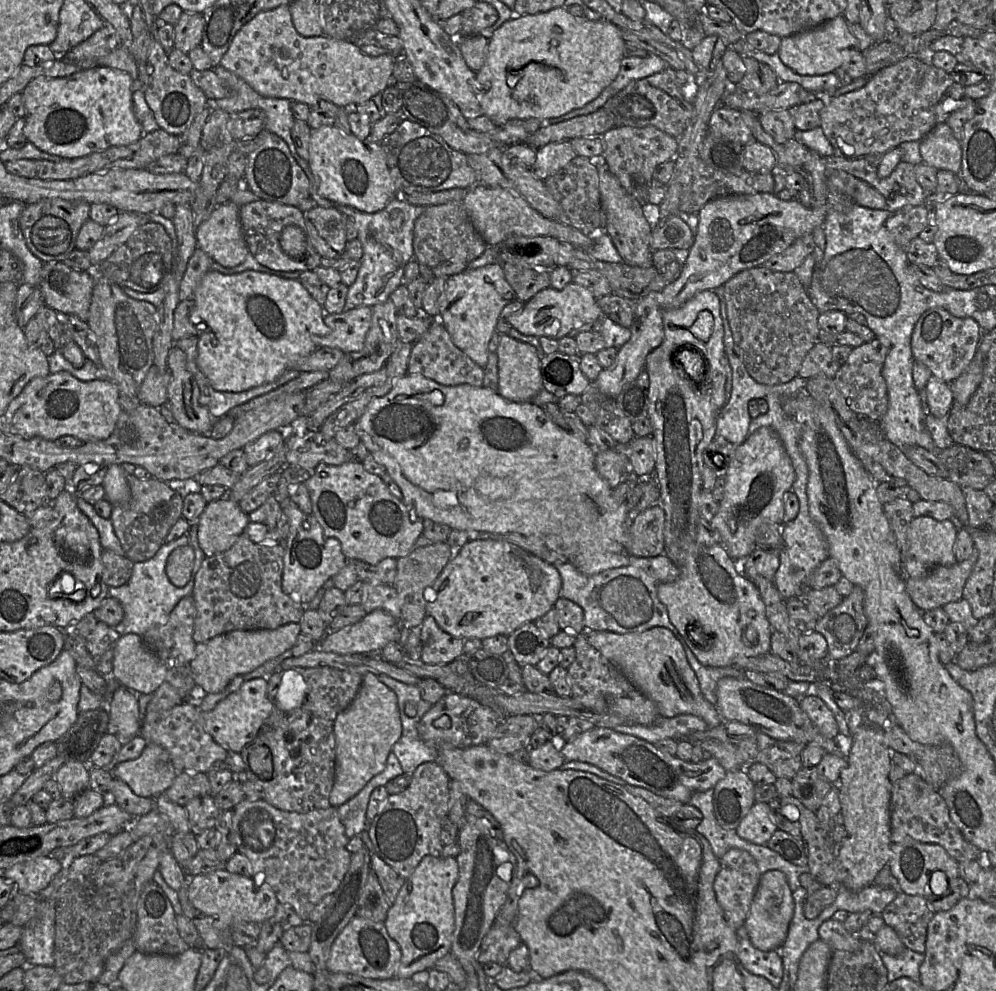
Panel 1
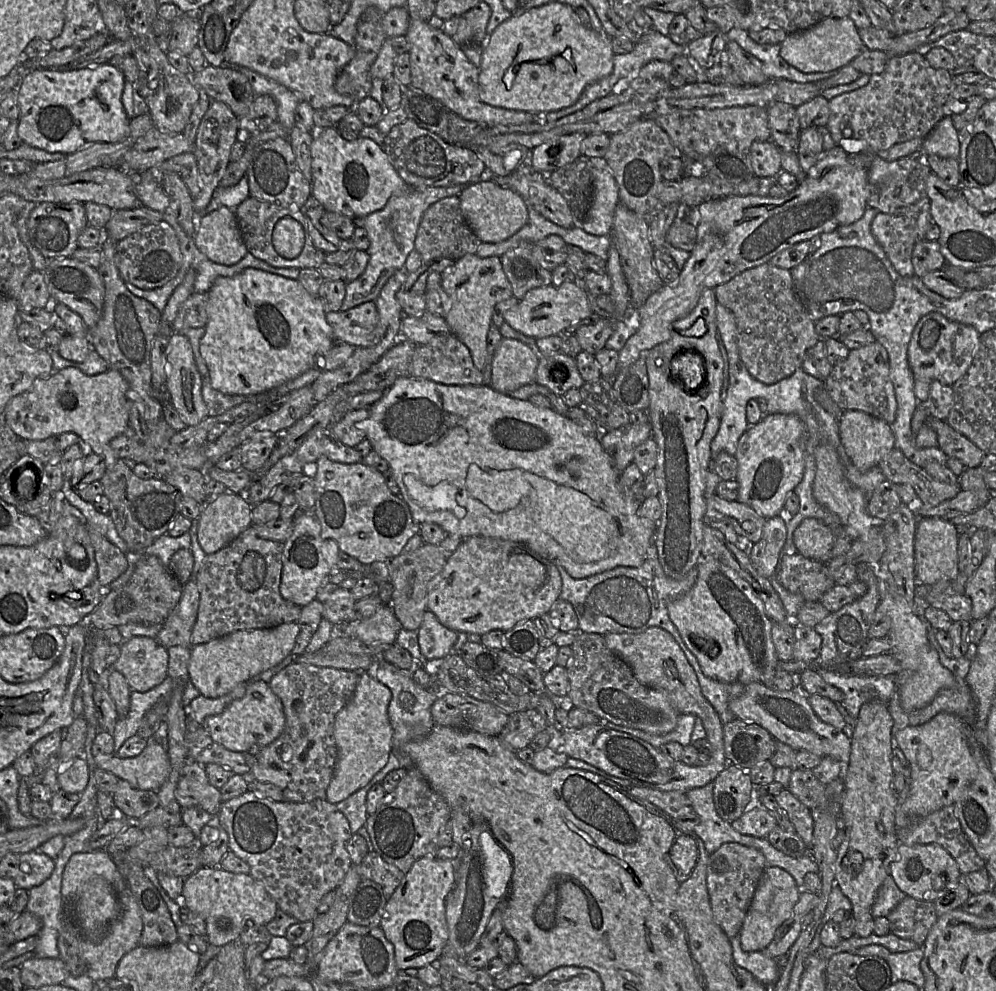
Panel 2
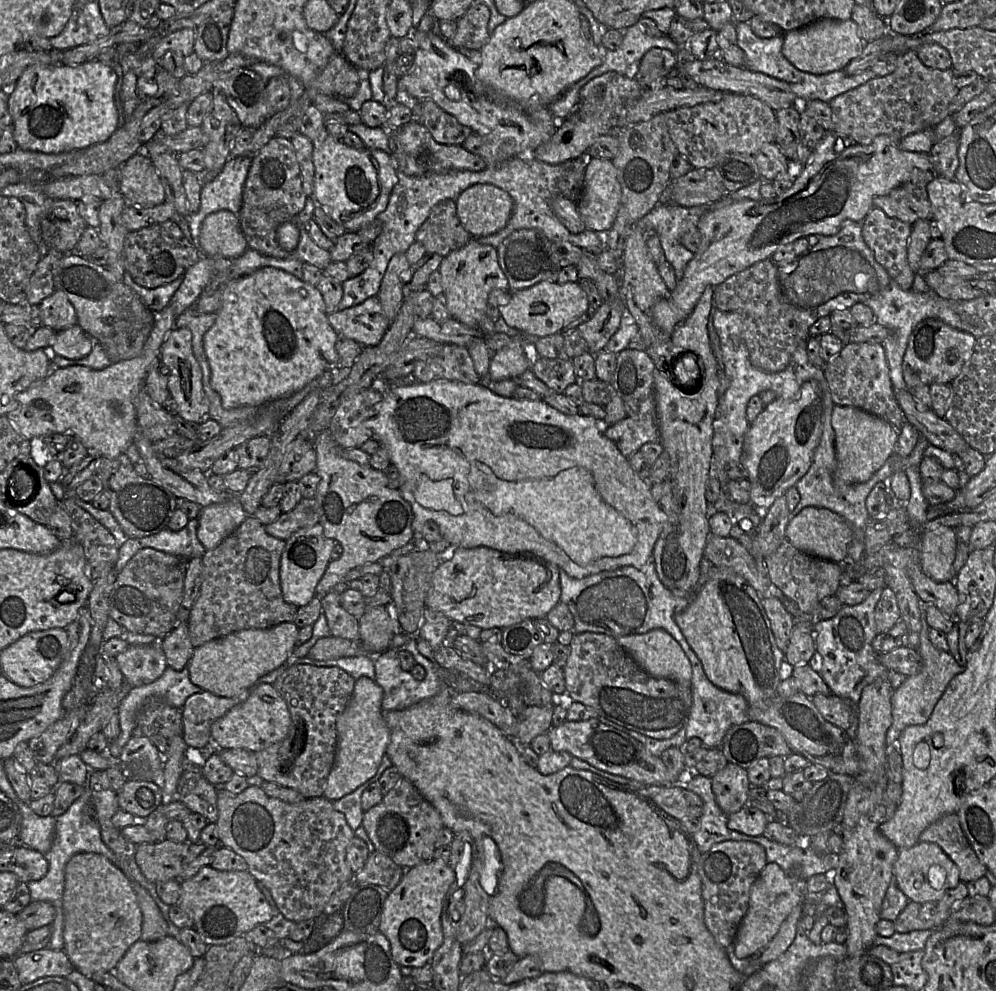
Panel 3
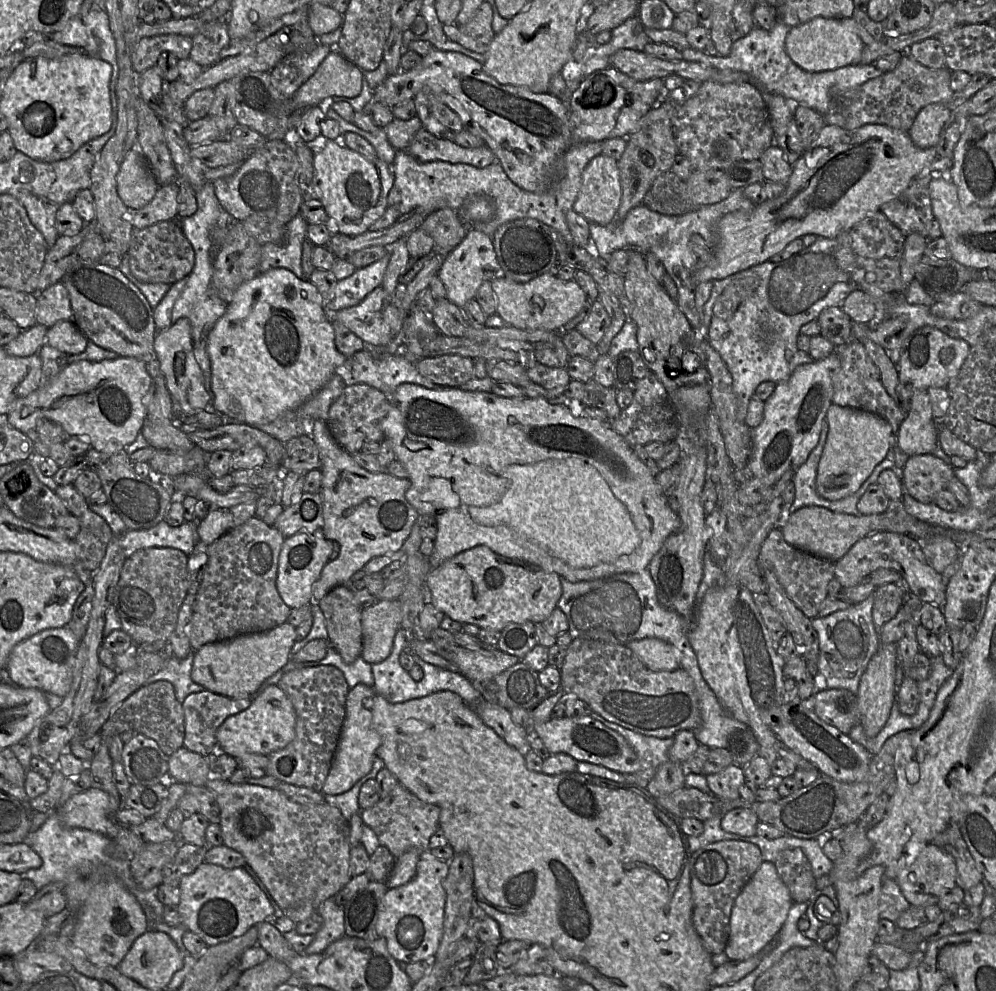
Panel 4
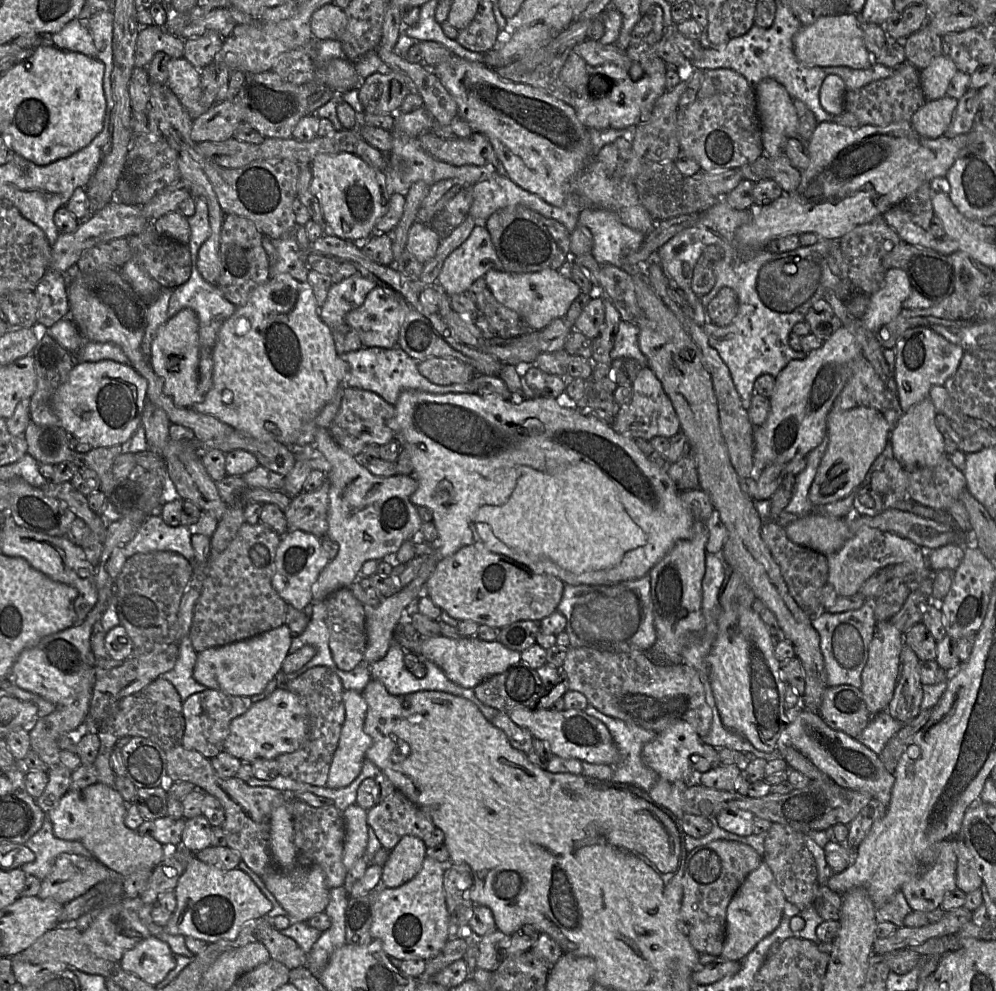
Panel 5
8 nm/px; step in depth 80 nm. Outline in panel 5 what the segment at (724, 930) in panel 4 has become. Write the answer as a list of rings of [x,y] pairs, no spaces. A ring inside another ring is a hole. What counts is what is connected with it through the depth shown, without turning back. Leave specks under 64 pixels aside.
[[[715,840],[688,853],[682,878],[679,921],[691,946],[699,954],[721,955],[727,907],[747,876],[761,863],[762,857],[751,846],[736,841]]]

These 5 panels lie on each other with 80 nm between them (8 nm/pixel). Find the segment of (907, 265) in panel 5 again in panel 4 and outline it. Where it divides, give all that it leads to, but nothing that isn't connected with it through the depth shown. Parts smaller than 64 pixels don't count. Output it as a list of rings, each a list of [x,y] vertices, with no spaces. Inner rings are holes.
[[[923,255],[916,267],[914,279],[935,302],[939,302],[960,291],[967,282],[980,278],[980,271],[966,267],[952,258],[938,259]]]

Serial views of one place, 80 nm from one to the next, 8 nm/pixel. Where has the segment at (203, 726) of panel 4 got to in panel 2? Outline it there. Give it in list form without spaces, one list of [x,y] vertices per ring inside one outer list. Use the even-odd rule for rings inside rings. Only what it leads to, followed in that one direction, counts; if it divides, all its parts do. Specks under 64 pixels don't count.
[[[247,682],[240,683],[231,692],[218,698],[199,695],[185,707],[186,716],[203,725],[207,717],[222,713],[234,700],[242,698],[247,687]]]

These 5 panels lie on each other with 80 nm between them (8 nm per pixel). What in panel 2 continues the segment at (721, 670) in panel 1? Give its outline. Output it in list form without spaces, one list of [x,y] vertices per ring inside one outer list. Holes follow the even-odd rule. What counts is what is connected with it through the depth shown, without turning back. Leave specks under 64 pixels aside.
[[[682,637],[675,641],[679,644],[688,662],[693,667],[703,696],[718,713],[722,724],[727,724],[735,719],[735,716],[729,710],[729,703],[743,693],[745,686],[739,682],[724,683],[705,676],[696,657],[690,650],[686,649],[686,644]]]

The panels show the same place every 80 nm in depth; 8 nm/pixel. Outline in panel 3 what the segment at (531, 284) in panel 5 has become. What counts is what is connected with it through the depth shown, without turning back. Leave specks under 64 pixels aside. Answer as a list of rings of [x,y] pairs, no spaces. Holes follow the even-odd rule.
[[[541,281],[531,287],[510,292],[510,296],[509,302],[499,307],[501,317],[507,325],[530,338],[543,338],[560,333],[569,323],[583,315],[589,307],[587,294],[578,282],[559,284]]]

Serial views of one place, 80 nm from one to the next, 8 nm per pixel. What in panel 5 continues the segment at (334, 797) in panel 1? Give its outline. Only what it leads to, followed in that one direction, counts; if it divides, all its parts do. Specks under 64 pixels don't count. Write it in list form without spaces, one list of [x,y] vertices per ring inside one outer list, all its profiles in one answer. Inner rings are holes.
[[[344,690],[342,698],[345,708],[345,719],[341,728],[338,746],[330,766],[328,780],[325,785],[334,789],[346,787],[356,779],[361,771],[365,753],[372,744],[371,737],[363,730],[367,703],[361,692],[356,690]]]

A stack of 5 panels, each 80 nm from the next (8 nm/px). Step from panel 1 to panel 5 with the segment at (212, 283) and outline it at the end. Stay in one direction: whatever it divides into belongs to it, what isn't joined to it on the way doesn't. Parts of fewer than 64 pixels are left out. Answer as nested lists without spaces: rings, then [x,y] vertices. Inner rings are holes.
[[[282,273],[257,286],[250,294],[245,305],[237,307],[234,314],[224,321],[213,347],[213,384],[202,402],[195,404],[191,409],[203,414],[215,416],[220,421],[261,441],[277,441],[292,446],[292,436],[300,431],[309,421],[313,420],[323,407],[335,396],[340,387],[346,385],[350,365],[336,351],[333,334],[328,325],[320,317],[320,308],[313,287],[309,282],[299,282],[288,273]]]

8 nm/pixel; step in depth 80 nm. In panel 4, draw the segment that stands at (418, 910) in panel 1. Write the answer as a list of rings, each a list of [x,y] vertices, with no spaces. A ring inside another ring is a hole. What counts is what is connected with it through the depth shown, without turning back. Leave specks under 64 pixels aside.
[[[426,851],[421,853],[414,878],[385,893],[380,904],[376,932],[386,939],[387,950],[395,960],[406,963],[432,960],[436,954],[443,937],[446,904],[444,882],[448,871],[448,862]]]

